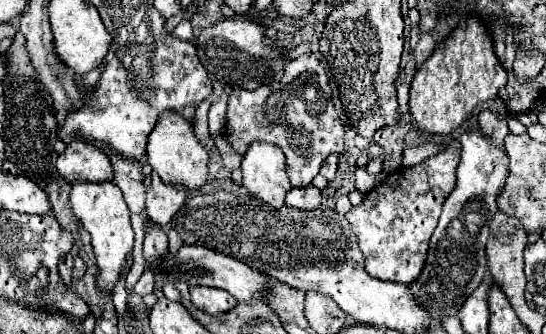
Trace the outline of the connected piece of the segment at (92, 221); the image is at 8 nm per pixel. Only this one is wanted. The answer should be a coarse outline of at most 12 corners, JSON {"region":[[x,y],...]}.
{"region":[[74,182],[96,284],[112,296],[134,250],[130,210],[110,182]]}

